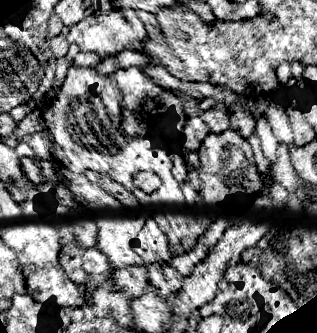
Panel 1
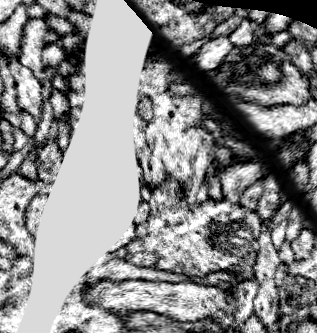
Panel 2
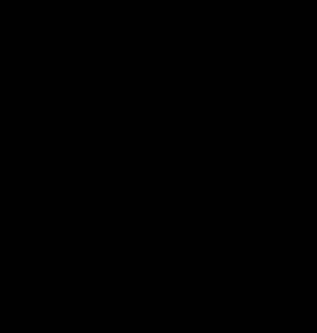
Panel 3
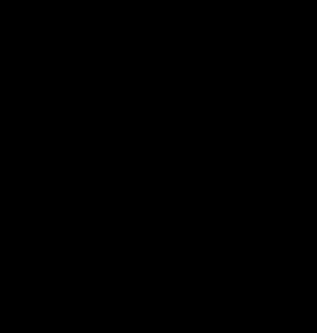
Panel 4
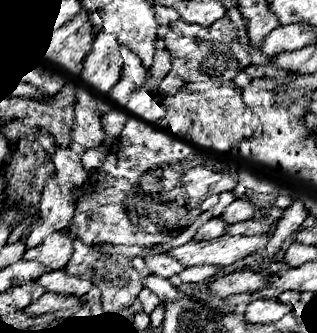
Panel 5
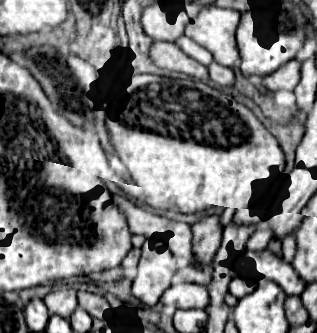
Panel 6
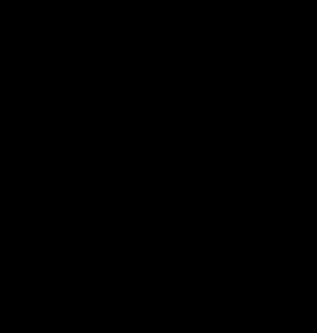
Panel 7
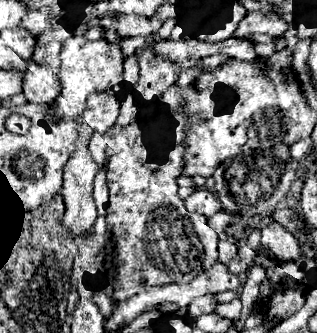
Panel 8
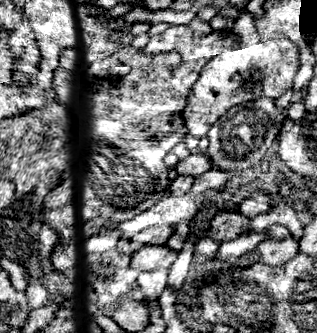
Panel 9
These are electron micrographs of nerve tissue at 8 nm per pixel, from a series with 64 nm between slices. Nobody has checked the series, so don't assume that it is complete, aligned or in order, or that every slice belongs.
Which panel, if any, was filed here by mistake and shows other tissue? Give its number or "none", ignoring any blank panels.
6

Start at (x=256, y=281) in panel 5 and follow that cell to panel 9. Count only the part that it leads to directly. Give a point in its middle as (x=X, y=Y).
(x=227, y=226)

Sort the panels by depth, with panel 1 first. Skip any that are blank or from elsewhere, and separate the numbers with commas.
1, 2, 8, 9, 5

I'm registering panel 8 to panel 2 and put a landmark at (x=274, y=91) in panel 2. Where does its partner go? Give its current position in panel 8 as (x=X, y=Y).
(x=316, y=209)

